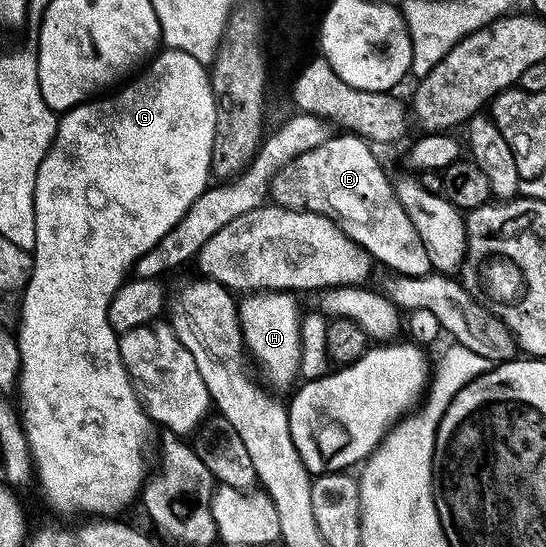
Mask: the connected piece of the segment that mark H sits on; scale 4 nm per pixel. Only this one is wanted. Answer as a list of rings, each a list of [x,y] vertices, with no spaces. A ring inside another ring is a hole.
[[[252,292],[241,297],[238,302],[240,331],[244,333],[247,353],[251,357],[252,354],[256,357],[256,362],[264,373],[263,381],[277,391],[286,389],[300,374],[302,310],[296,307],[296,302],[292,298],[295,297],[288,292]],[[268,310],[276,311],[268,314]]]

